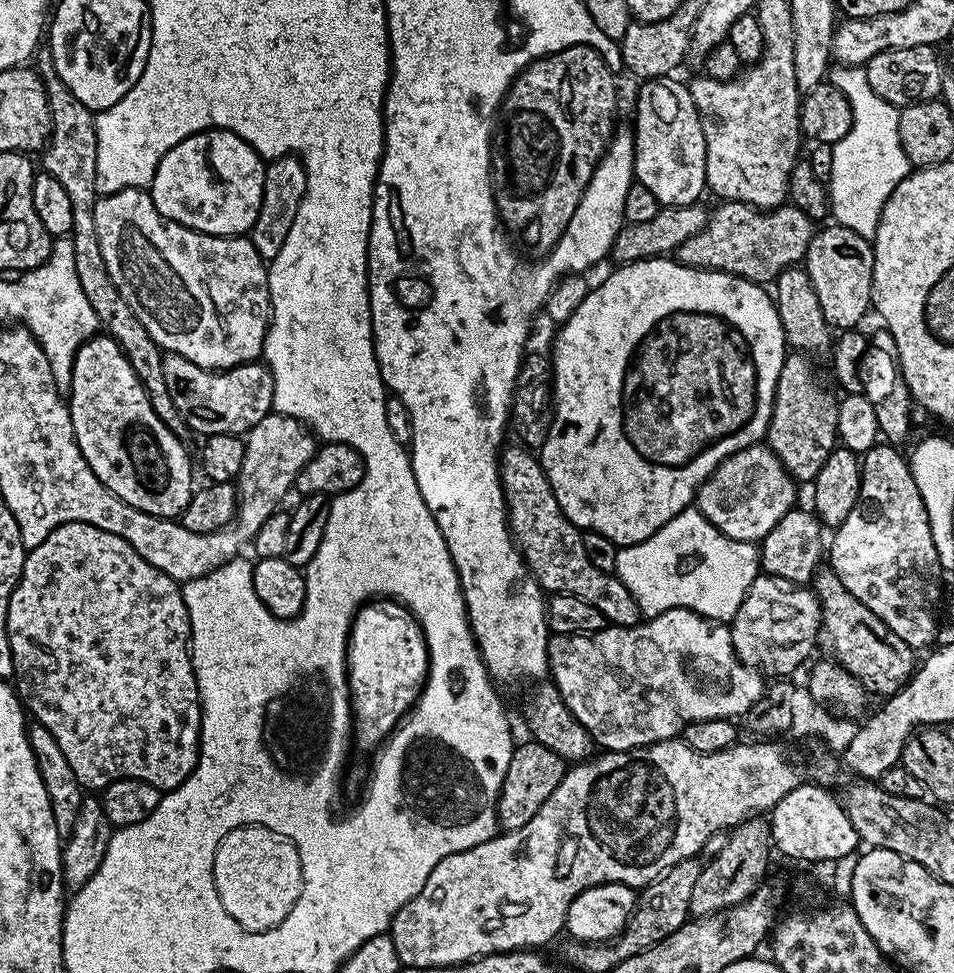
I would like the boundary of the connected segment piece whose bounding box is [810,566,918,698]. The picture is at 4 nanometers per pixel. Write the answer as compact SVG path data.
M821 566L816 569L810 585L820 603L820 639L818 648L825 657L831 658L847 670L856 681L864 685L869 693L881 692L881 697L887 698L903 688L912 679L912 673L918 667L918 656L913 648L874 610L866 610L846 586L842 586L842 578L831 566Z

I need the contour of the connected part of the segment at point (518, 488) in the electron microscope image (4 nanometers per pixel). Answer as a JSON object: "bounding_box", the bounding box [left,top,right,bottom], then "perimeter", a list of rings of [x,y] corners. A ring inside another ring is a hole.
{"bounding_box":[500,447,641,628],"perimeter":[[[505,447],[501,451],[500,481],[504,487],[504,507],[508,509],[508,528],[532,577],[545,593],[561,592],[582,598],[582,602],[590,602],[590,606],[597,608],[608,619],[609,625],[633,628],[641,623],[638,602],[630,590],[626,590],[620,577],[610,572],[600,572],[598,566],[586,558],[584,532],[570,522],[566,514],[562,514],[562,506],[558,506],[558,498],[554,498],[554,490],[539,459],[529,449],[515,447]]]}

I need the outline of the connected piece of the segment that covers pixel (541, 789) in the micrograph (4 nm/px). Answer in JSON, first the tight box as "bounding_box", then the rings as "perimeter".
{"bounding_box":[496,740,567,831],"perimeter":[[[526,740],[526,743],[520,743],[513,749],[510,764],[506,770],[506,778],[502,782],[500,797],[496,803],[496,823],[503,831],[518,830],[542,810],[542,802],[554,794],[558,782],[567,772],[567,761],[562,759],[549,747],[542,746],[533,740]]]}

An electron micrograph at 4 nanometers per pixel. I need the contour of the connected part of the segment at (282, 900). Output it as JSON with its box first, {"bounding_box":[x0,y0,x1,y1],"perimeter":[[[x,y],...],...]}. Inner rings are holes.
{"bounding_box":[212,838,308,935],"perimeter":[[[222,838],[224,848],[214,850],[212,873],[214,874],[214,890],[218,890],[218,902],[242,926],[249,935],[268,934],[277,924],[281,924],[290,914],[294,902],[302,894],[304,884],[308,884],[304,861],[300,857],[300,843],[294,838],[284,838],[284,856],[268,856],[268,852],[248,852],[244,856],[244,848],[236,848],[236,852],[228,852],[228,840]],[[232,860],[260,860],[260,864],[232,864]],[[264,860],[280,860],[280,864],[264,864]]]}

